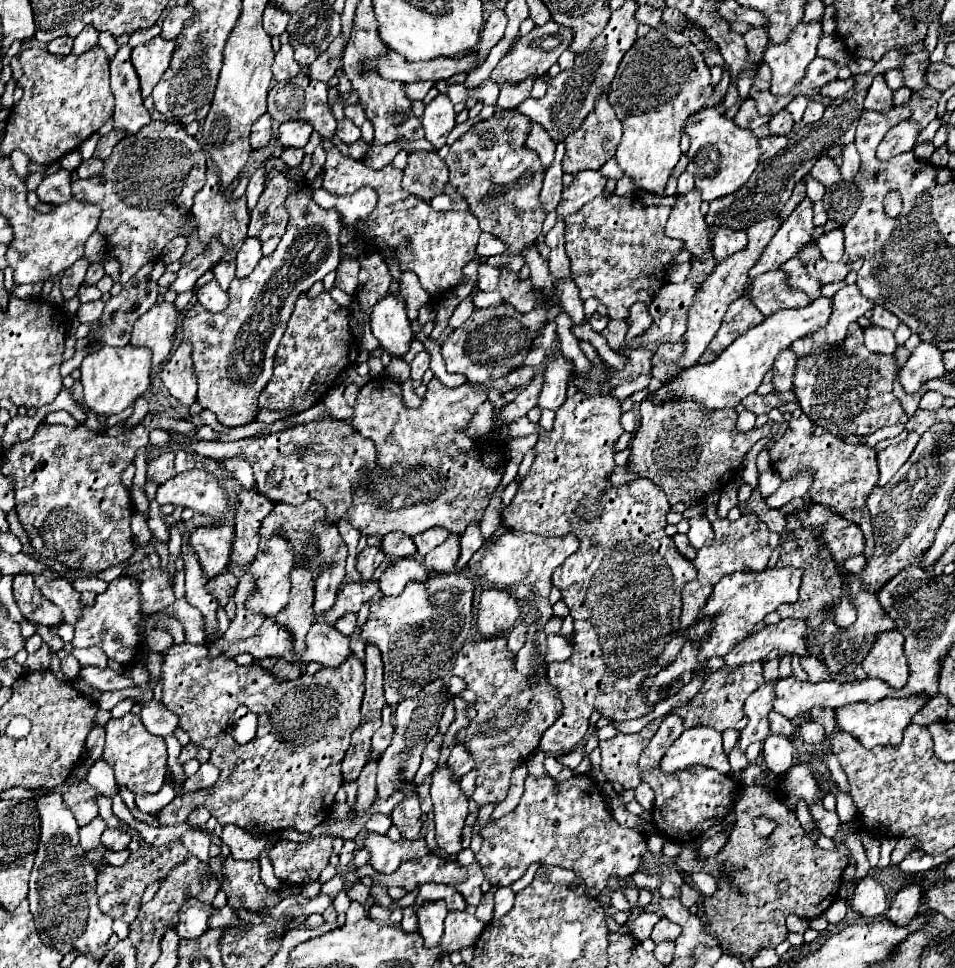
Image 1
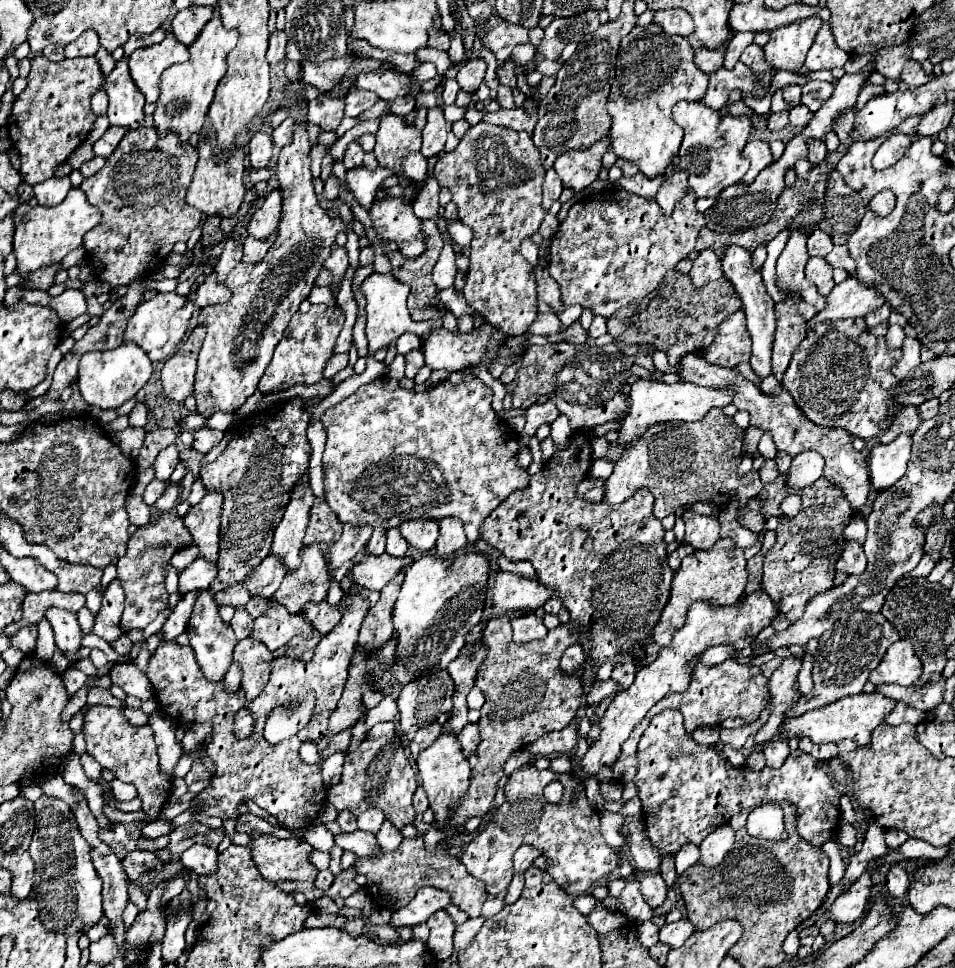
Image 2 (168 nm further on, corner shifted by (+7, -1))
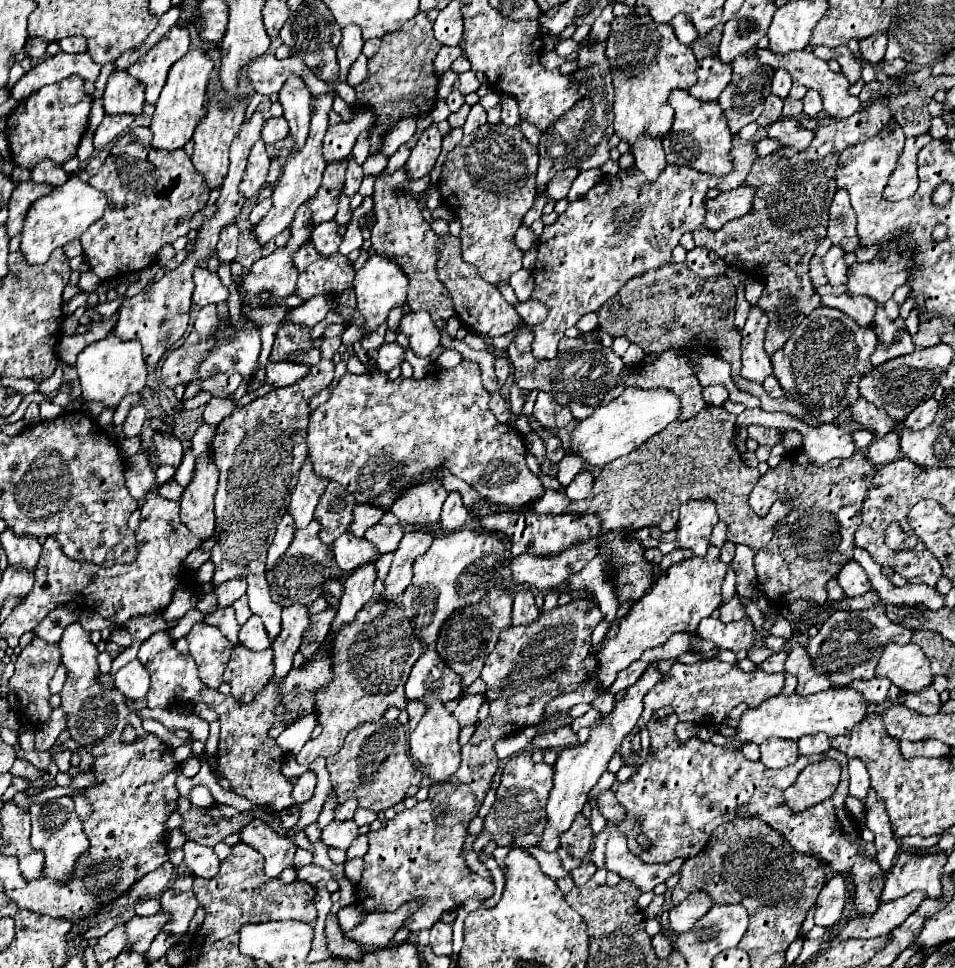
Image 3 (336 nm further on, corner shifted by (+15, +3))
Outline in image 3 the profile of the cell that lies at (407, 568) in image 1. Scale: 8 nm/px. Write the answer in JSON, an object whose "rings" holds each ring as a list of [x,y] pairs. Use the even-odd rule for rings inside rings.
{"rings":[[[344,532],[334,540],[334,558],[338,568],[350,574],[362,564],[376,562],[380,558],[380,552],[376,552],[376,548],[364,538],[356,538],[352,532]]]}

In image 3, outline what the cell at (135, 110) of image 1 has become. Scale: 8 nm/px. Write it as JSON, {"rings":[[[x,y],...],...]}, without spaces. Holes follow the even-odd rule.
{"rings":[[[114,70],[104,92],[106,114],[140,116],[144,106],[144,88],[126,70]]]}

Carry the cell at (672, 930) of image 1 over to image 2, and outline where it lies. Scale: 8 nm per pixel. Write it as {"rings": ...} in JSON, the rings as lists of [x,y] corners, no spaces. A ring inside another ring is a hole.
{"rings":[[[682,918],[682,920],[674,922],[674,924],[664,924],[660,928],[660,942],[668,944],[672,948],[678,948],[678,946],[682,946],[690,938],[690,934],[694,930],[696,930],[694,924],[690,920],[686,920],[686,918]]]}

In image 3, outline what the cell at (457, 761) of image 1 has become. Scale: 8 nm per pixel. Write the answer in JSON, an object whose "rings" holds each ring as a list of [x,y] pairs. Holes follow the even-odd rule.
{"rings":[[[464,694],[460,700],[458,700],[458,706],[456,706],[456,710],[452,712],[454,716],[456,716],[456,720],[458,720],[458,724],[460,726],[474,726],[476,722],[478,722],[478,708],[480,708],[480,704],[484,702],[484,696],[482,694],[476,694],[476,696],[472,696],[472,694]]]}

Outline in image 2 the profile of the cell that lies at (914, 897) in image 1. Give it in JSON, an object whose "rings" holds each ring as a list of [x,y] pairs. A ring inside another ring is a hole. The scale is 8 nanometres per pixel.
{"rings":[[[892,866],[890,872],[888,872],[888,882],[886,882],[886,888],[888,888],[888,894],[896,900],[902,900],[906,896],[906,890],[908,890],[908,874],[902,866]]]}

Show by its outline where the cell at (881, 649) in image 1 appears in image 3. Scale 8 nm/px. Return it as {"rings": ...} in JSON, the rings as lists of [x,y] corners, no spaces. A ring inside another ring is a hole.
{"rings":[[[888,644],[876,666],[876,676],[888,678],[902,692],[920,692],[932,684],[930,662],[916,644]]]}

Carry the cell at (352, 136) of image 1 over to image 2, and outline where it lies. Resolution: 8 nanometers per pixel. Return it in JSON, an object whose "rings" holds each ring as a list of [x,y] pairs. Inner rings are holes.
{"rings":[[[352,142],[346,150],[346,156],[344,156],[344,166],[346,170],[352,170],[352,168],[360,168],[362,164],[362,156],[364,156],[364,150],[360,148],[358,142]]]}

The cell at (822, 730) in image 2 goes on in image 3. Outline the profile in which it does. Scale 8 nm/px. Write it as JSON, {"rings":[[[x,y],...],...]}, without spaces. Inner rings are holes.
{"rings":[[[830,688],[812,696],[774,696],[764,700],[758,708],[750,708],[742,714],[742,720],[738,724],[736,738],[740,742],[754,742],[762,744],[764,740],[776,736],[786,740],[798,740],[806,734],[818,734],[826,732],[830,738],[838,734],[848,734],[860,720],[864,720],[868,712],[868,704],[864,704],[864,696],[860,692],[854,692],[852,688]]]}

